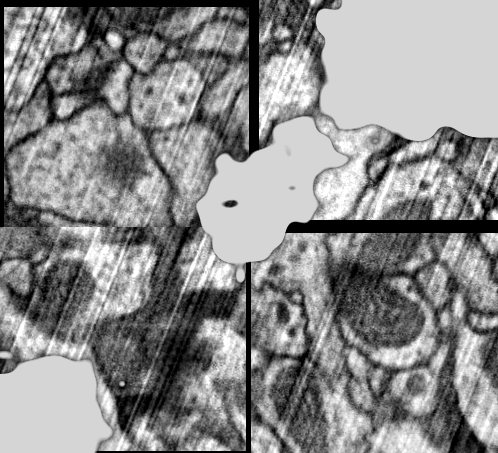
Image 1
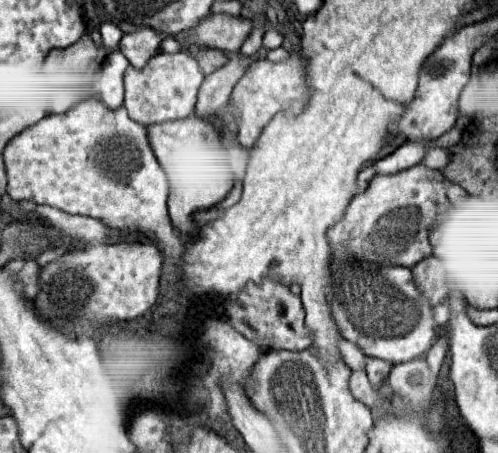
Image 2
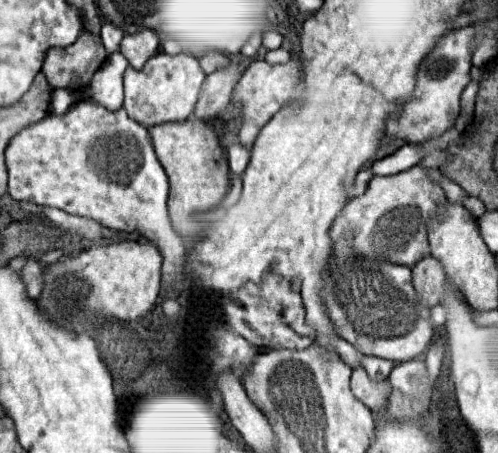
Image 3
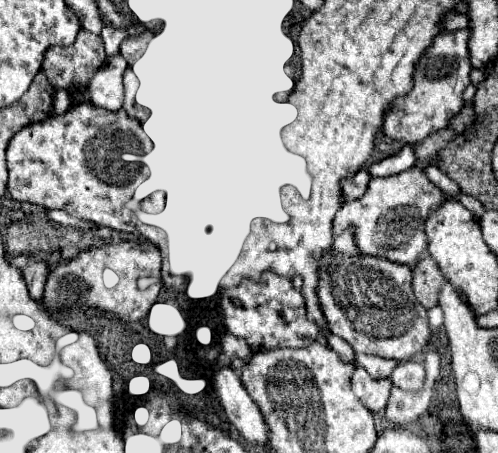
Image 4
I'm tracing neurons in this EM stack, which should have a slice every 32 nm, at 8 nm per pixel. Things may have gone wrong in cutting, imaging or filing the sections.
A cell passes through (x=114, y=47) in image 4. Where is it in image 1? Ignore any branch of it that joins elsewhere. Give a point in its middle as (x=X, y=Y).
(x=115, y=38)

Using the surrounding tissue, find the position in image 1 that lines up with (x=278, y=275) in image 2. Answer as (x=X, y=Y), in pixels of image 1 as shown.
(x=279, y=281)

